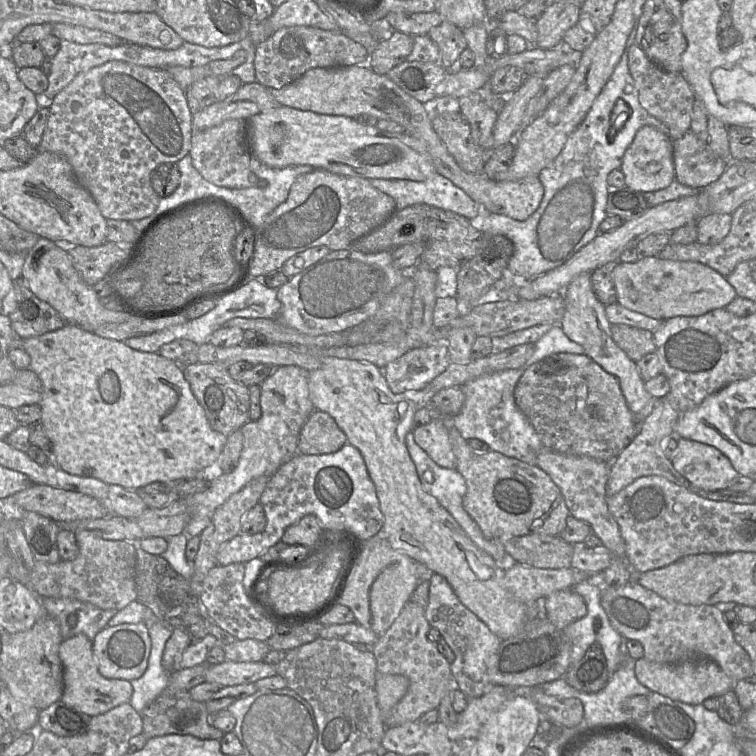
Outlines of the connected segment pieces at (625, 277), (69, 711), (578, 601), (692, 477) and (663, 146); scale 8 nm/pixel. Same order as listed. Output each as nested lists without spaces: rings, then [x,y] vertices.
[[[658,256],[639,258],[634,263],[618,262],[612,271],[617,302],[623,307],[646,316],[666,320],[676,316],[700,316],[718,308],[726,308],[737,297],[726,277],[711,267],[695,261],[675,261]]]
[[[58,700],[40,710],[36,729],[50,731],[63,737],[82,735],[87,732],[91,716],[78,708]]]
[[[570,589],[558,590],[543,600],[543,617],[559,630],[586,615],[586,603]]]
[[[679,438],[671,461],[680,475],[702,490],[727,489],[729,483],[739,475],[721,451],[685,438]]]
[[[653,126],[641,127],[626,149],[620,167],[625,185],[638,192],[650,192],[668,187],[675,178],[673,140]]]

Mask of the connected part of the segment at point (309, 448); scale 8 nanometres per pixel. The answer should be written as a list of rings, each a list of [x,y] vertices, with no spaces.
[[[314,410],[303,425],[298,441],[298,453],[323,455],[339,451],[347,444],[345,433],[326,412]]]

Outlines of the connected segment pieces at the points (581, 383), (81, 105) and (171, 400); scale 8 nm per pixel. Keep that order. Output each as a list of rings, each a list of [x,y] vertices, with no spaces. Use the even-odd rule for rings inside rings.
[[[560,352],[548,355],[528,367],[524,366],[514,388],[514,399],[538,433],[542,447],[560,454],[587,456],[610,464],[638,431],[637,418],[627,405],[619,380],[586,354]]]
[[[112,60],[80,73],[52,101],[44,102],[49,102],[50,114],[38,150],[55,153],[64,157],[69,162],[77,181],[91,194],[104,218],[109,220],[134,221],[150,216],[160,202],[160,197],[151,184],[151,172],[163,163],[178,163],[189,154],[191,148],[192,113],[187,103],[186,93],[172,78],[166,68],[151,68]]]
[[[75,324],[45,334],[23,339],[23,346],[30,357],[29,369],[41,380],[43,392],[39,402],[41,408],[40,423],[51,442],[51,456],[54,464],[63,471],[80,477],[92,477],[104,483],[119,485],[130,490],[153,483],[164,481],[180,481],[193,479],[199,475],[208,475],[217,464],[220,454],[227,442],[227,436],[212,429],[190,385],[183,375],[183,367],[158,353],[146,353],[133,350],[123,341],[106,339],[88,332]]]

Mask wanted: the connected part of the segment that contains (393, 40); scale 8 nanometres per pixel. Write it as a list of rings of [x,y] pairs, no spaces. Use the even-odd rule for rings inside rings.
[[[395,31],[391,38],[380,41],[369,54],[367,66],[377,74],[386,75],[392,68],[407,60],[413,45],[413,36]]]

